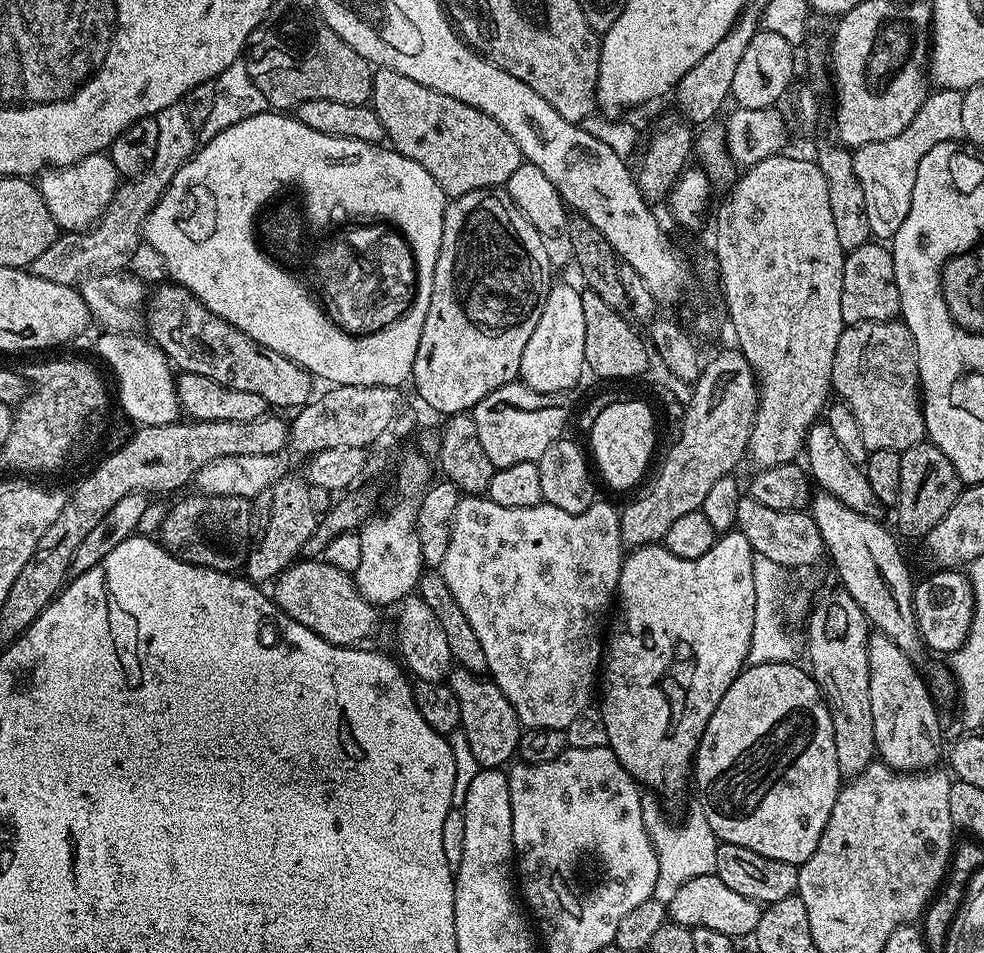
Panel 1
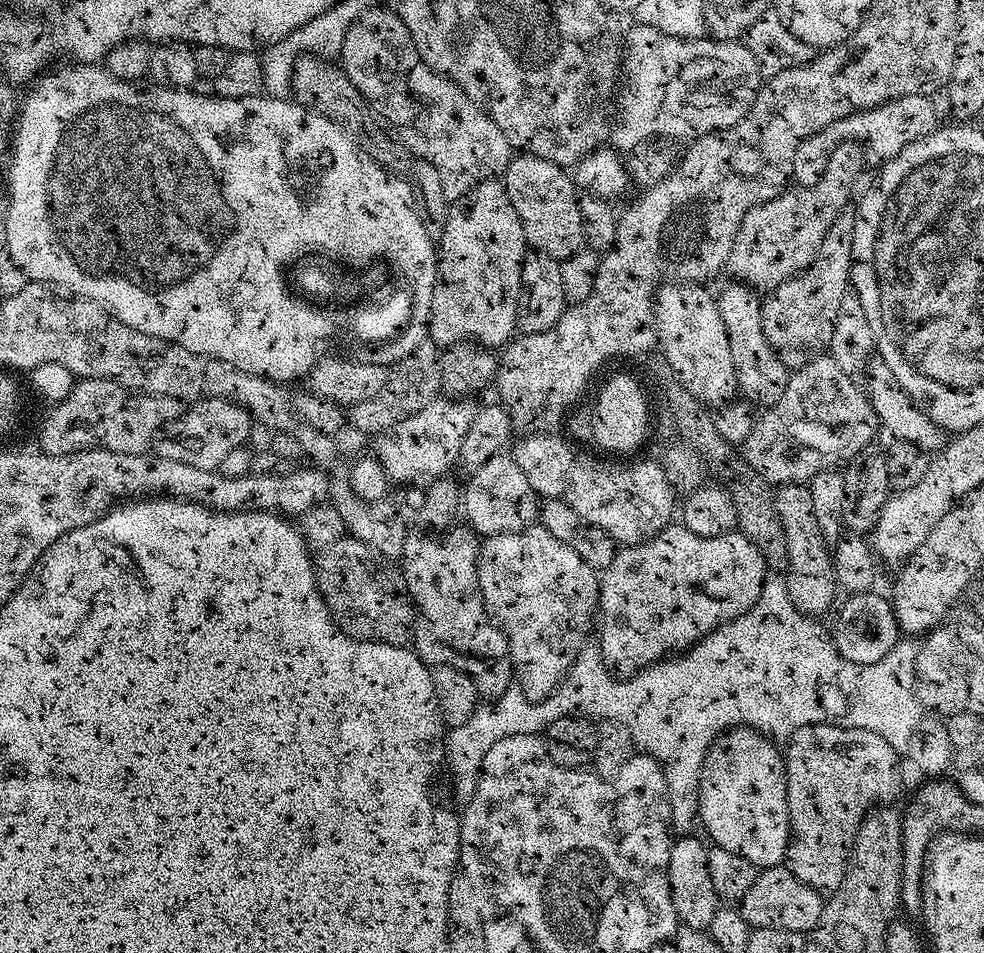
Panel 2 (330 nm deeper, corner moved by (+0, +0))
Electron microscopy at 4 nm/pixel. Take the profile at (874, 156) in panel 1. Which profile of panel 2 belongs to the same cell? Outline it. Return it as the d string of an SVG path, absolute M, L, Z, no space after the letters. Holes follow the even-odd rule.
M910 94L906 98L894 98L885 104L867 108L865 112L852 112L846 118L838 118L830 122L818 134L809 134L794 150L794 166L792 167L792 180L801 188L814 186L822 178L826 166L830 162L830 154L844 140L855 140L864 148L864 155L869 161L883 162L894 158L910 142L918 142L923 136L936 131L936 108L932 105L931 95Z

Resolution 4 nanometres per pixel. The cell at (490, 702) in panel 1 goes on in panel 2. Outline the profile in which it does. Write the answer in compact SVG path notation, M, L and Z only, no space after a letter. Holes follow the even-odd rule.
M453 526L439 534L425 534L423 531L416 530L408 534L405 538L405 545L402 546L402 552L398 559L398 571L406 585L406 591L412 597L412 603L416 609L416 625L412 628L411 647L417 656L429 666L454 666L454 670L462 670L474 682L474 686L480 691L481 697L485 701L491 702L497 700L502 694L506 694L508 688L513 687L514 673L512 671L512 659L508 649L508 640L504 637L504 631L497 626L492 615L488 613L488 607L484 605L482 590L478 586L478 554L480 553L480 544L478 543L477 533L473 532L471 527Z

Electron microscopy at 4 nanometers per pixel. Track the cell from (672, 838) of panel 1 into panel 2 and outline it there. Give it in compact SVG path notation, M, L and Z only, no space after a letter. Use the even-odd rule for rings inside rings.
M772 570L765 575L762 594L758 594L758 602L754 602L754 606L750 610L746 610L746 614L742 614L733 620L727 620L715 632L710 633L709 636L702 637L697 644L693 644L683 654L673 654L665 659L659 660L656 664L646 666L641 672L635 672L633 676L621 678L609 672L604 667L604 660L600 656L599 647L584 647L578 654L576 661L570 666L570 670L565 674L564 681L544 700L530 701L526 698L526 694L522 694L519 686L513 686L508 688L506 694L502 694L497 700L493 700L491 703L484 702L477 706L474 714L470 714L470 718L466 718L466 722L462 722L462 726L454 726L453 728L447 729L446 739L444 741L444 764L446 765L446 772L448 768L449 774L452 775L452 792L456 795L457 805L466 805L470 802L470 798L474 798L476 779L480 777L482 758L486 758L486 750L490 750L490 746L494 746L494 742L502 742L502 738L506 738L510 734L547 733L550 722L558 722L558 718L562 718L563 716L586 716L596 722L613 720L622 726L626 726L626 730L630 730L633 745L643 755L653 756L660 763L660 769L666 778L666 794L670 802L672 827L680 834L691 833L695 829L692 827L697 827L700 819L700 771L702 770L702 762L706 758L706 754L710 750L713 742L718 739L722 732L728 731L729 728L747 726L756 732L763 732L769 738L777 738L776 736L787 738L802 726L810 726L811 724L837 724L843 728L870 730L874 734L886 738L886 742L890 742L890 746L894 746L897 750L903 749L908 743L910 734L914 734L914 730L922 718L922 711L920 712L922 704L916 695L917 645L911 639L901 638L894 646L894 650L890 650L890 654L886 654L886 658L878 658L878 662L870 662L869 664L855 664L840 656L840 651L833 644L831 635L826 631L826 628L823 628L819 624L820 622L819 619L810 617L805 612L799 612L794 606L794 602L790 602L787 579L779 571Z

